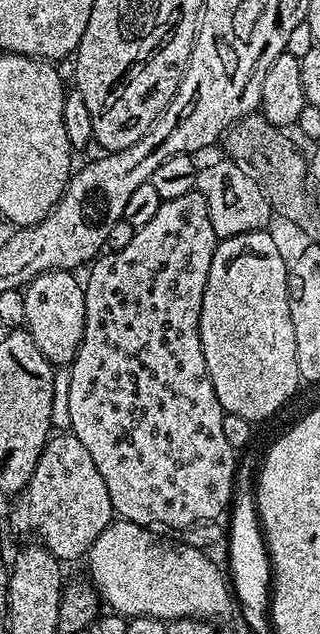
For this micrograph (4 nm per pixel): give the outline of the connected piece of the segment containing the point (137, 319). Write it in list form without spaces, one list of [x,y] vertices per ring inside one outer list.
[[[191,192],[184,196],[167,198],[162,206],[148,220],[148,224],[137,227],[128,243],[128,248],[110,252],[99,257],[89,267],[90,279],[85,279],[84,289],[86,299],[84,308],[84,336],[78,349],[78,355],[70,363],[68,371],[71,384],[68,387],[68,405],[71,416],[69,433],[74,435],[84,448],[88,448],[88,456],[96,463],[96,472],[104,476],[104,484],[108,487],[108,496],[112,500],[115,515],[123,522],[131,522],[137,526],[159,528],[171,526],[178,532],[185,532],[193,527],[210,524],[213,518],[227,513],[232,502],[235,489],[236,452],[224,440],[224,424],[222,423],[223,409],[220,400],[216,400],[216,388],[212,388],[212,380],[208,376],[208,368],[204,364],[204,348],[200,336],[200,320],[202,319],[202,301],[204,288],[208,284],[208,272],[212,268],[212,256],[218,247],[220,239],[214,234],[212,220],[208,216],[208,204],[204,196]]]

